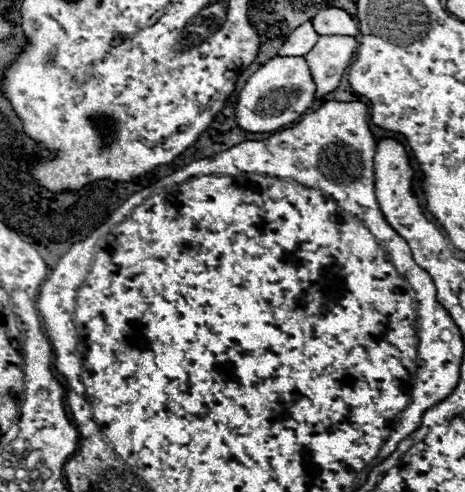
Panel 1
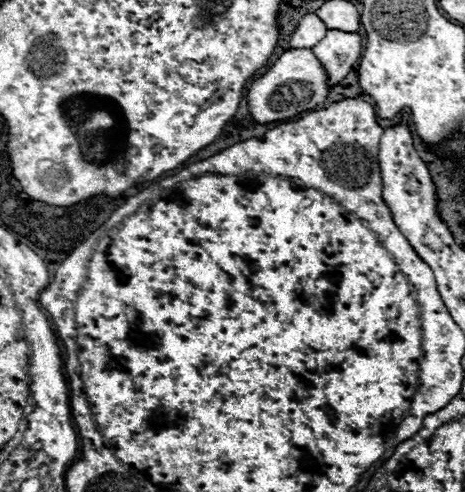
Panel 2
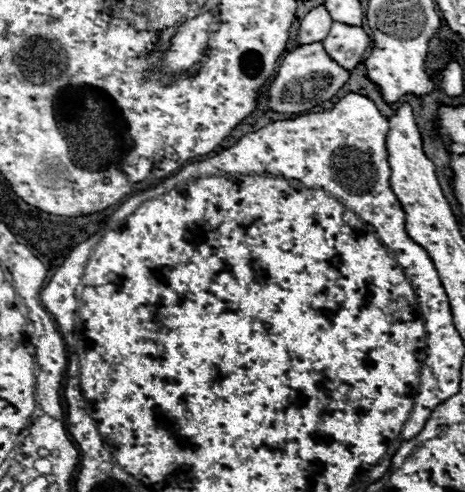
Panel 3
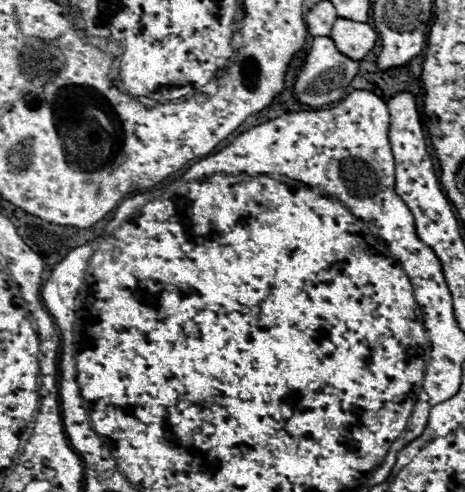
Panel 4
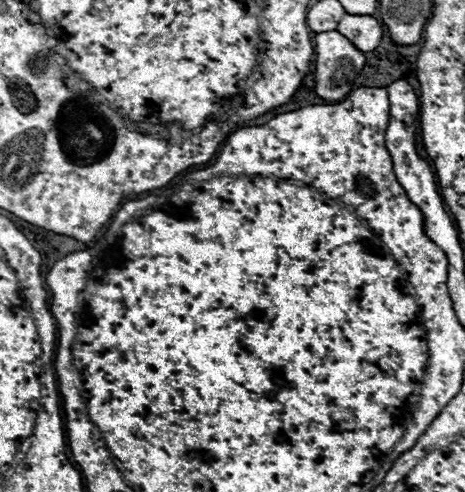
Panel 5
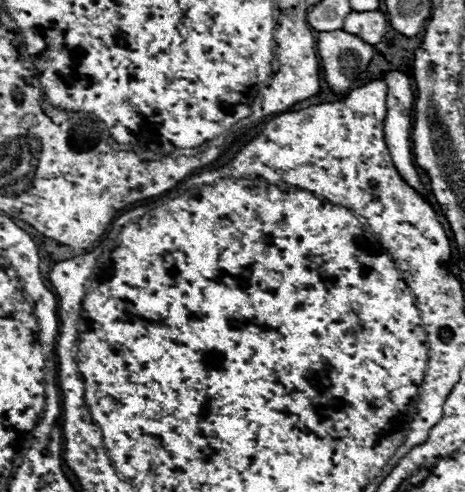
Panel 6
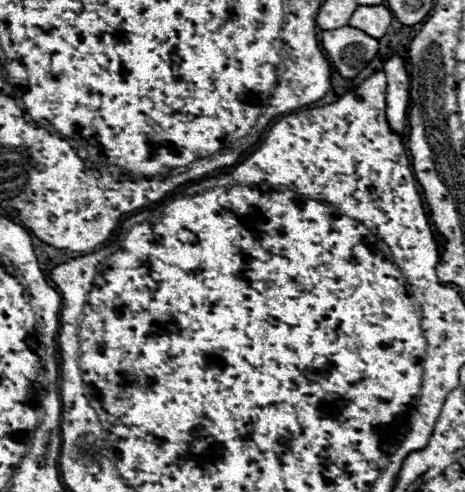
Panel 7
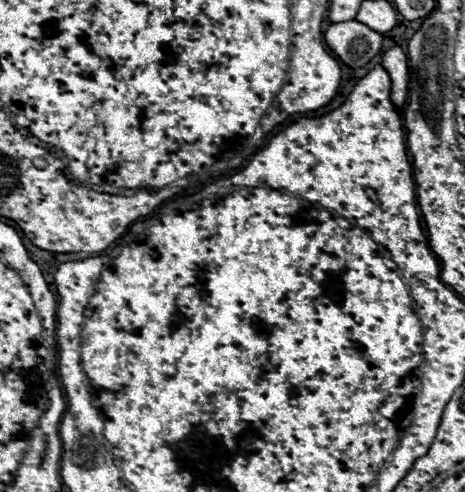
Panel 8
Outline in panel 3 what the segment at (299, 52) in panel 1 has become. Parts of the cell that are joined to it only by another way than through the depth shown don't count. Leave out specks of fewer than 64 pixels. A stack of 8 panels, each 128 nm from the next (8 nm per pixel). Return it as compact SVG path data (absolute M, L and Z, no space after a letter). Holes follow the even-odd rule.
M324 6L312 8L300 22L298 28L298 42L300 44L312 44L312 42L322 42L328 36L328 30L332 26L332 18Z

